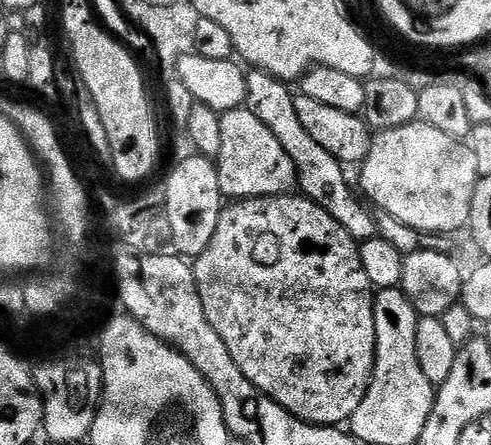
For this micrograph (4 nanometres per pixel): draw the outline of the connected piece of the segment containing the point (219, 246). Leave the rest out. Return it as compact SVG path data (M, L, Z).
M302 194L262 196L252 200L237 200L224 207L221 218L217 218L217 230L213 230L209 246L205 246L203 253L194 257L193 267L201 306L205 306L205 318L209 318L213 330L221 334L221 342L225 342L229 354L233 354L233 362L241 366L241 374L245 374L245 378L249 378L249 382L253 382L257 390L273 398L298 420L324 426L346 425L357 406L361 406L375 369L375 292L369 282L369 274L365 274L363 269L363 254L357 241L337 221L329 218L329 214L325 214L325 210L317 206L317 202Z

